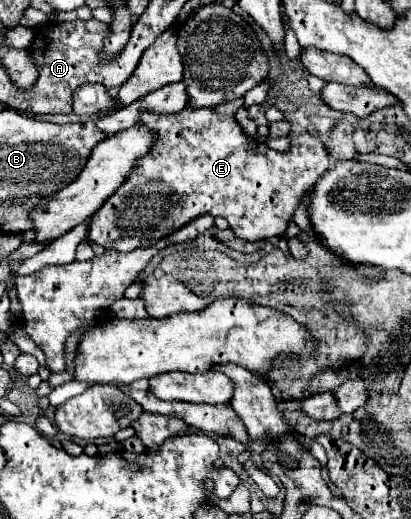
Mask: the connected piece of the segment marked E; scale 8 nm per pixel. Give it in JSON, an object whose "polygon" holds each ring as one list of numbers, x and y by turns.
{"polygon":[[184,108,182,112,172,116,144,114,140,118,140,124,150,126,160,136,152,152,142,158,132,170,130,178,94,214,88,232,92,242,118,252,130,252,134,248,150,246,158,238,172,234,174,230,202,214,226,218,234,234,242,240,254,242,262,238,282,236,286,234,306,190,316,184,318,178,330,168,330,152,320,138,312,134,300,134,292,138,286,152,278,152,246,136,232,114,216,114,212,108]]}

